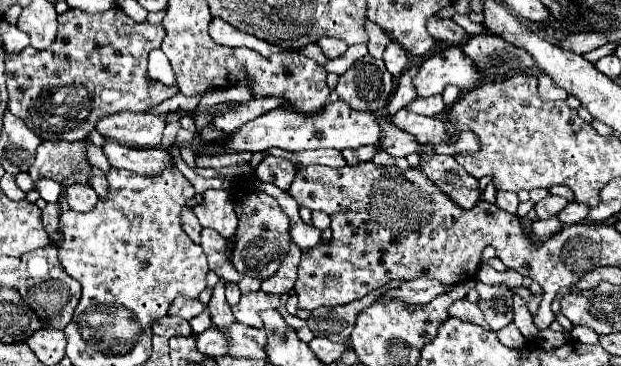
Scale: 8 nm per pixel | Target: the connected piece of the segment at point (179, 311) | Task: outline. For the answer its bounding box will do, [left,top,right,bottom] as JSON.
[169,297,205,319]

